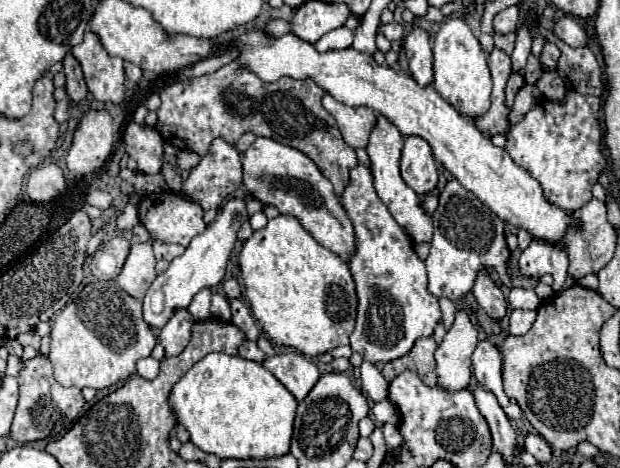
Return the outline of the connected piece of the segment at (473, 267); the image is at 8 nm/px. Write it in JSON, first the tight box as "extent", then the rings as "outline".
{"extent":[426,180,510,300],"outline":[[[450,180],[442,194],[436,212],[432,214],[434,238],[432,248],[426,258],[428,268],[428,288],[440,298],[446,296],[450,300],[464,298],[478,276],[480,270],[496,270],[500,278],[506,274],[506,264],[510,258],[510,250],[504,238],[504,222],[470,190],[466,190],[458,180]]]}

